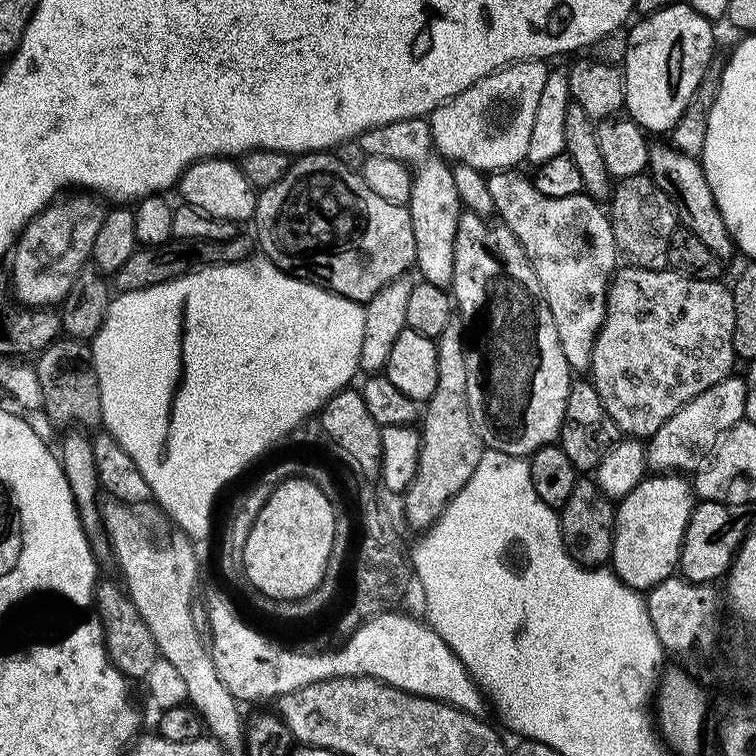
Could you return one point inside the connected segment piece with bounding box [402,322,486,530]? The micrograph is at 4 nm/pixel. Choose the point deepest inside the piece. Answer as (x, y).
(450, 447)

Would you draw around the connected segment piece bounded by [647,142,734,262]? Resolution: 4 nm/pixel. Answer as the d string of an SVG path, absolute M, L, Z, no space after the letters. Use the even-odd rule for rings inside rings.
M653 143L648 150L647 171L650 173L653 182L674 202L679 223L691 232L714 254L719 256L721 261L728 262L734 253L734 245L730 230L726 230L726 222L722 222L722 214L714 202L714 194L710 190L710 182L706 182L704 165L697 157L682 154L671 143Z

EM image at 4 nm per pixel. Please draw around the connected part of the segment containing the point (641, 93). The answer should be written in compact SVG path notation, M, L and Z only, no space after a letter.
M678 2L674 6L666 6L657 12L649 12L633 28L627 29L628 49L622 65L624 74L624 108L635 124L640 125L645 133L671 133L672 127L682 118L686 106L694 98L694 90L702 82L708 63L714 59L712 47L716 44L716 36L712 33L713 21L708 20L698 10L694 10L687 2Z

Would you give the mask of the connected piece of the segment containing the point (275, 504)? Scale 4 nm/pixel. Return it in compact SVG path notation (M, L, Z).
M291 476L283 480L266 498L266 506L254 518L254 526L250 526L250 534L246 538L244 551L244 572L248 583L257 593L272 599L301 599L314 592L326 574L326 566L334 548L336 537L337 505L323 492L313 480L304 476Z

